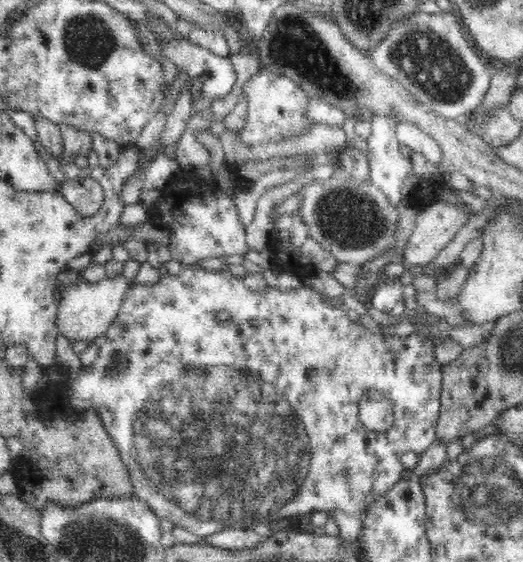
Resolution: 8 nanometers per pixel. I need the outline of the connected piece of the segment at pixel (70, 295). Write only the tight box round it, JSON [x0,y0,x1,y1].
[56,274,132,347]

